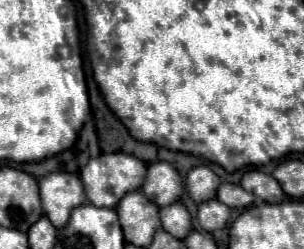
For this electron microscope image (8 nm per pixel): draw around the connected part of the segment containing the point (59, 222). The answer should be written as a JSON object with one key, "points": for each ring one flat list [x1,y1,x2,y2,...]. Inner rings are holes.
{"points":[[69,172,47,174,39,178,39,190,43,212,57,228,63,228,69,222,69,214,73,208,87,202,83,182,77,174]]}

